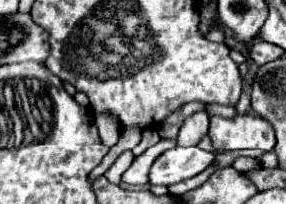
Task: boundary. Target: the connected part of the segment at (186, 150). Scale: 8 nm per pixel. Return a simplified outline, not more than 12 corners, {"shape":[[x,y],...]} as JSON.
{"shape":[[198,147],[164,151],[148,183],[170,187],[216,159]]}

